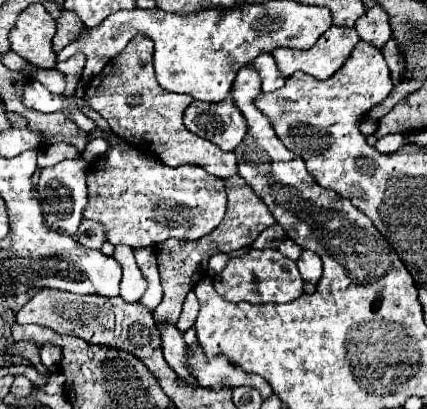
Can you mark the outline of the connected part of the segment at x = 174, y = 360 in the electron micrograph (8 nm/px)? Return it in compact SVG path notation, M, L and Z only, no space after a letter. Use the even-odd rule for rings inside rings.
M158 321L156 327L160 329L162 351L164 351L164 357L166 357L168 365L170 365L174 371L178 371L178 377L182 377L184 381L196 385L194 379L190 379L190 371L186 369L186 363L188 363L186 349L188 349L188 345L184 343L182 333L176 329L176 325L166 323L166 321Z

